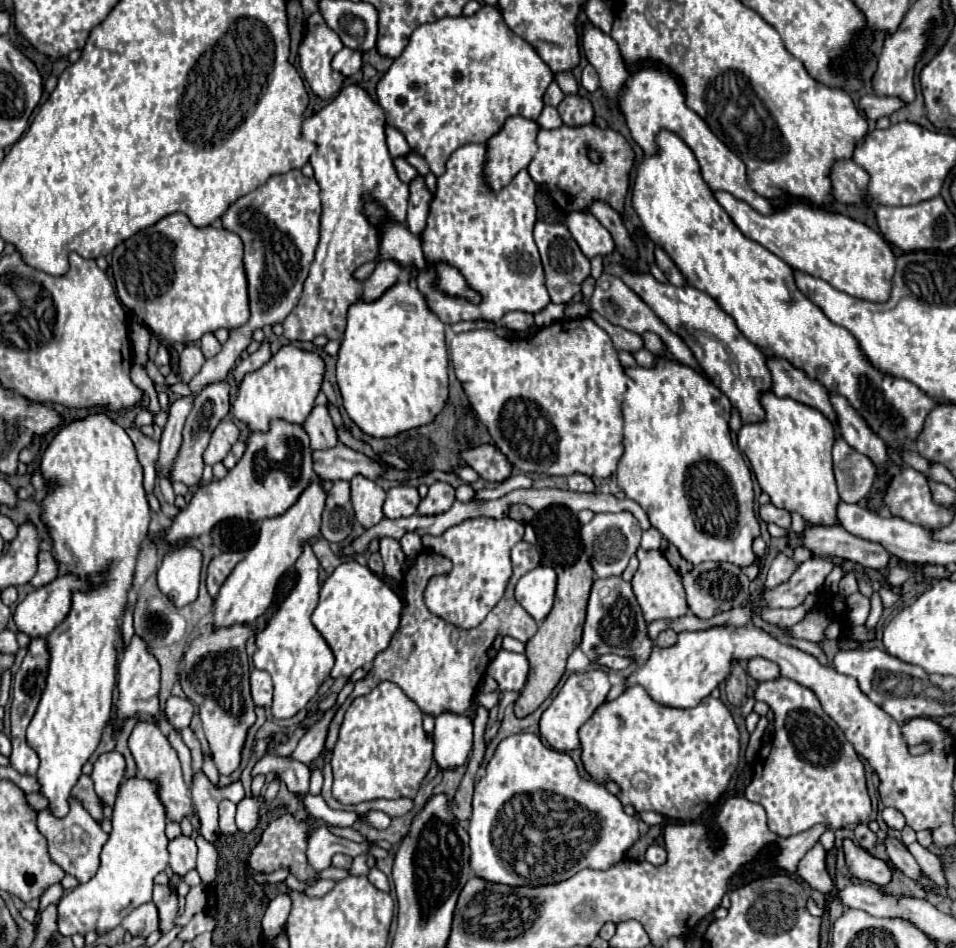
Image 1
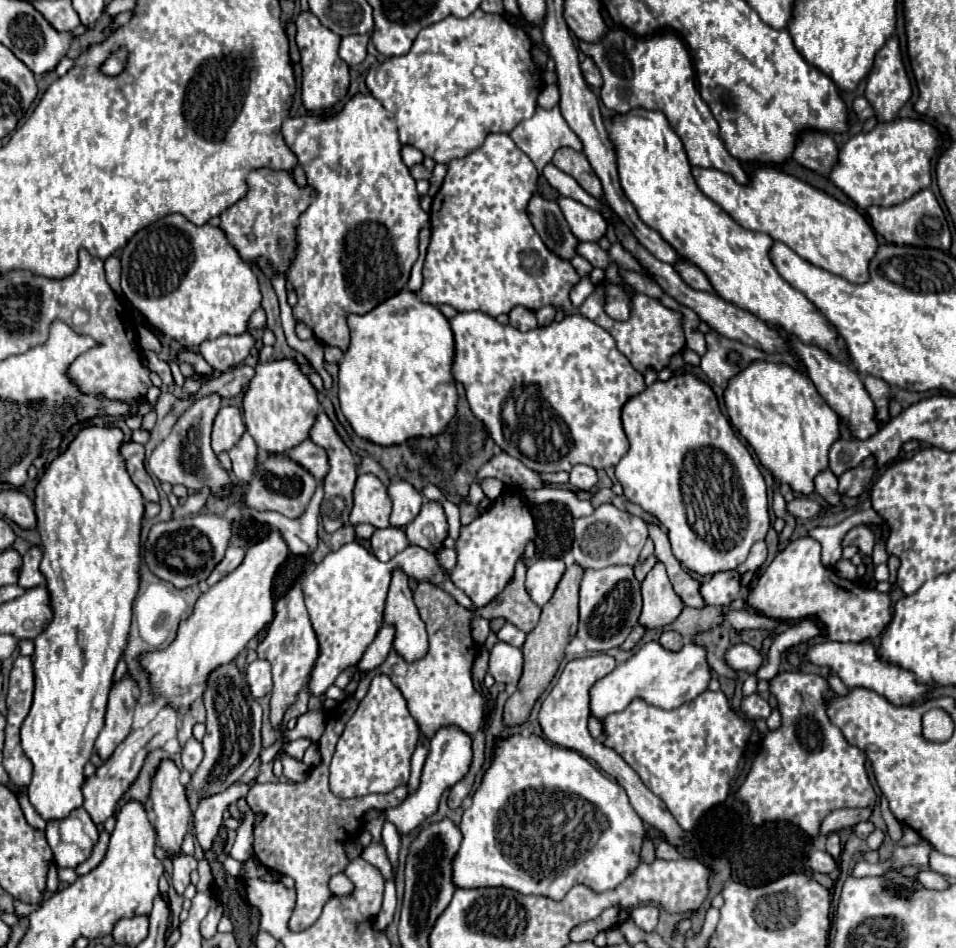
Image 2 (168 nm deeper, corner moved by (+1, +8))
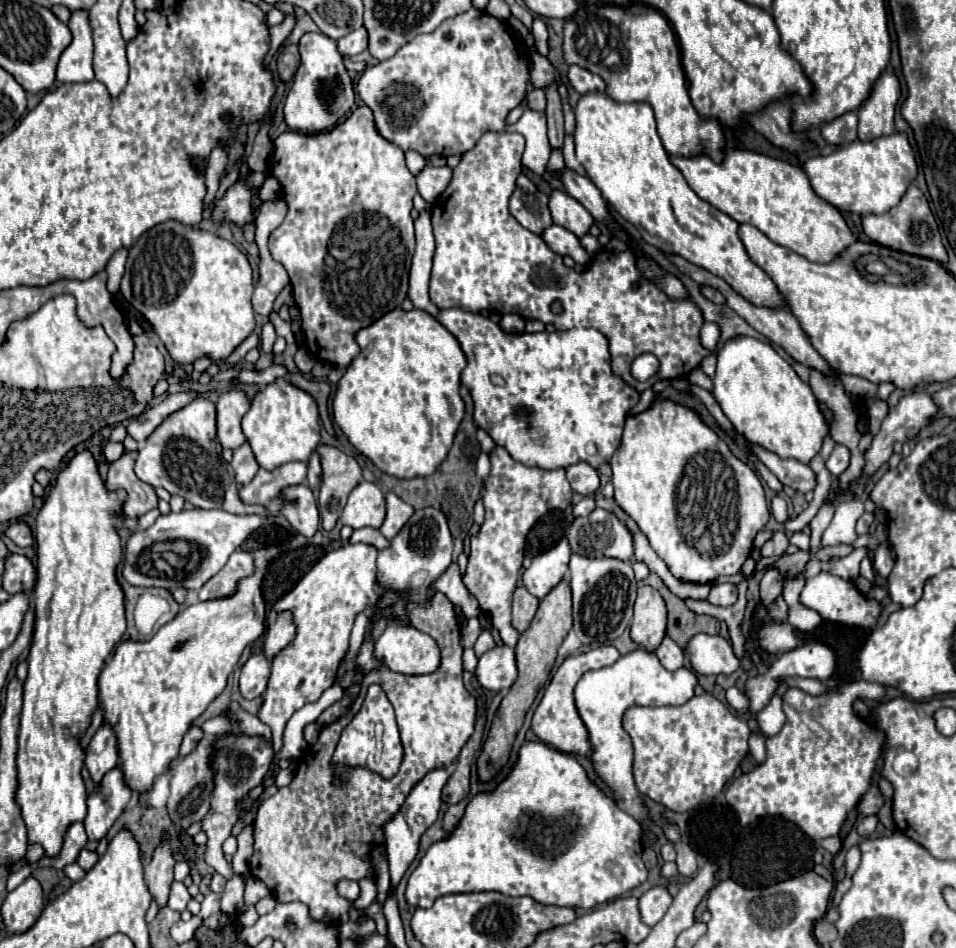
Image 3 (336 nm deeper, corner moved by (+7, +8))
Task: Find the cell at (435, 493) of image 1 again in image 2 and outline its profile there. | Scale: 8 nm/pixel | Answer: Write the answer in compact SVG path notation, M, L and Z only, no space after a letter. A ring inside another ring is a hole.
M426 501L418 513L418 517L406 527L406 537L408 537L408 543L410 545L418 545L430 553L438 553L444 545L442 541L448 537L448 523L446 523L446 515L444 515L444 509L438 505L438 503L432 503L432 501Z

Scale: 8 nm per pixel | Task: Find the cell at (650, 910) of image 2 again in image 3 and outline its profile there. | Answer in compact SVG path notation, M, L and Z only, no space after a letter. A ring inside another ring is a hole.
M652 887L650 891L646 891L642 897L640 897L640 903L638 903L638 909L640 909L640 915L642 915L642 923L646 925L656 925L664 913L668 911L672 903L672 895L668 893L666 887Z

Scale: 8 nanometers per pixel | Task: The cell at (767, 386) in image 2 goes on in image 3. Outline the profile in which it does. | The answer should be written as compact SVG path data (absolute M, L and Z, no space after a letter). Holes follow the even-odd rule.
M752 337L726 341L716 355L718 365L712 379L712 393L736 431L750 443L774 451L780 459L796 459L808 465L828 435L828 421L810 385L800 381L792 365L784 361L770 343Z

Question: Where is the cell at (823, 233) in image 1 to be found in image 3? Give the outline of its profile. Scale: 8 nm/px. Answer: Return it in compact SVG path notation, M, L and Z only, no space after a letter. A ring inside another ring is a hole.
M726 149L722 163L714 163L706 155L692 159L670 157L670 161L682 171L684 179L700 199L738 223L754 225L774 243L792 249L808 261L830 263L842 255L846 247L858 241L840 211L824 199L818 199L808 175L786 161L744 149Z

